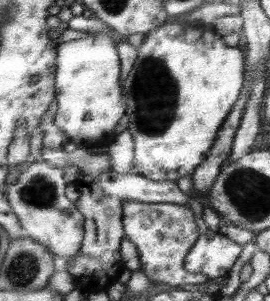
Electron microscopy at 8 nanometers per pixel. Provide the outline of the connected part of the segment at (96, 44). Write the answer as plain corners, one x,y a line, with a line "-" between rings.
95,37
71,40
58,45
58,109
54,125
58,126
69,142
97,142
105,134
119,136
119,124
127,116
123,107
123,82
121,82
121,58
118,58
115,38

